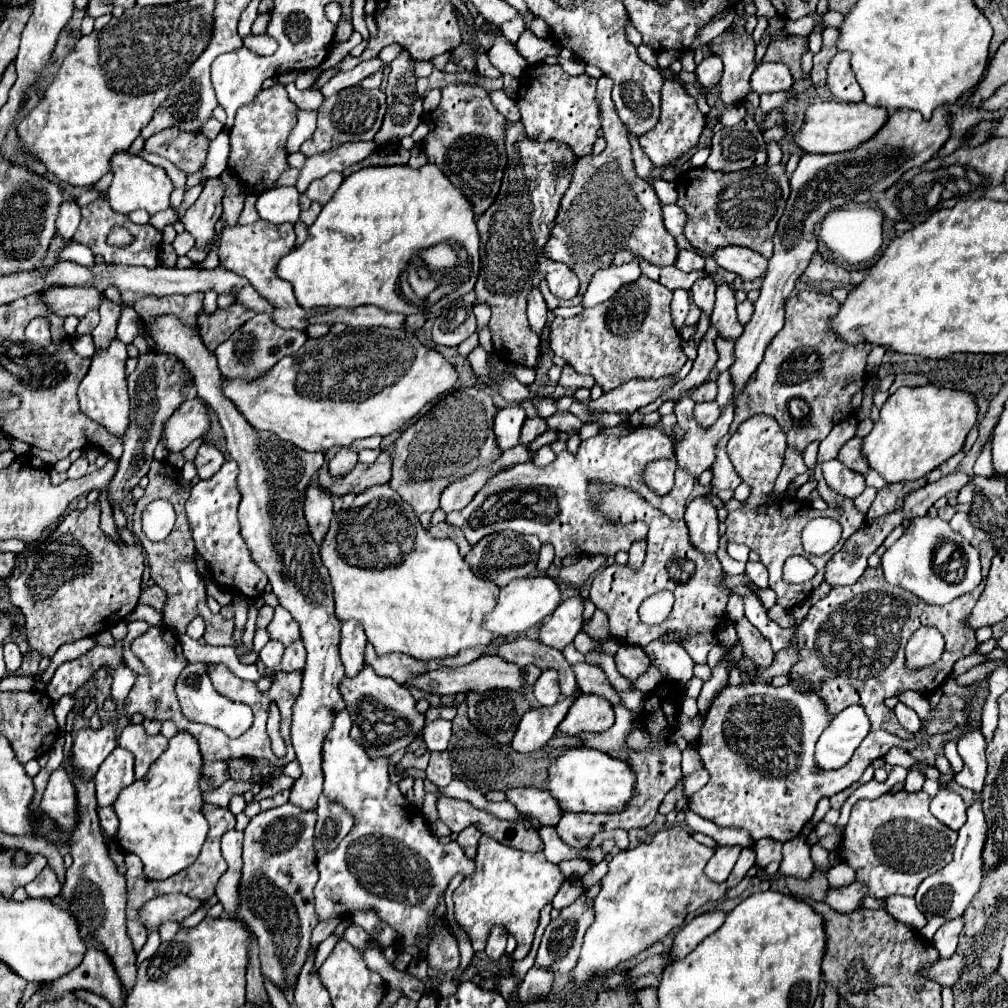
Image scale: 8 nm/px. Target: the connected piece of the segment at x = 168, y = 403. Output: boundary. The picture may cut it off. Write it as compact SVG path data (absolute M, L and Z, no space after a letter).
M149 350L145 354L139 354L139 364L127 378L127 382L131 398L131 424L123 438L123 456L119 460L119 468L109 482L109 502L117 504L121 504L125 496L139 484L139 480L149 472L153 450L161 438L163 424L177 410L177 406L185 402L183 386L191 382L191 374L175 356Z

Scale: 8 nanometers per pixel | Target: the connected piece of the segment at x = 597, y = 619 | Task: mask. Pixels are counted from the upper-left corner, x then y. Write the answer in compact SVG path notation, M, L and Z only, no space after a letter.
M597 608L591 620L583 620L583 630L597 640L605 640L609 636L609 622L605 620L605 614Z

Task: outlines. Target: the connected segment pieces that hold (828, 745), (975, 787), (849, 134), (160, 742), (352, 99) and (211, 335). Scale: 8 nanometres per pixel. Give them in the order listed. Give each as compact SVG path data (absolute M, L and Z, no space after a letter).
M861 706L845 708L823 730L815 748L815 764L821 770L845 766L869 732L869 718Z
M977 728L967 730L965 736L957 742L957 748L959 748L959 754L965 762L963 770L955 776L957 784L981 794L983 786L985 786L985 774L987 774L985 738L983 738L981 730L977 730Z
M837 100L815 102L807 108L803 126L791 134L791 142L807 154L845 152L845 150L859 146L863 140L869 140L885 124L887 116L889 114L885 108L869 106L865 102L859 102L859 104L847 104L847 102L837 102Z
M129 724L123 728L119 746L127 748L135 756L135 778L141 780L149 766L153 764L153 758L157 758L168 746L168 739L163 734L149 735L141 724Z
M361 86L345 88L343 92L323 100L321 108L317 110L317 130L315 134L301 144L301 152L305 156L313 156L319 152L325 152L329 148L335 148L345 142L367 142L373 140L373 136L379 132L383 118L387 112L385 92L383 90L365 90Z
M233 304L225 310L217 308L213 314L205 314L205 310L201 310L201 316L197 316L197 330L207 350L215 352L219 344L223 344L241 324L253 316L255 312L243 304Z

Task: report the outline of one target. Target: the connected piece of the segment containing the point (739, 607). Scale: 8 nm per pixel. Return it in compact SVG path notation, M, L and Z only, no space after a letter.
M731 596L729 602L727 602L725 614L727 614L727 620L733 620L733 622L741 620L743 618L743 598L741 596Z

